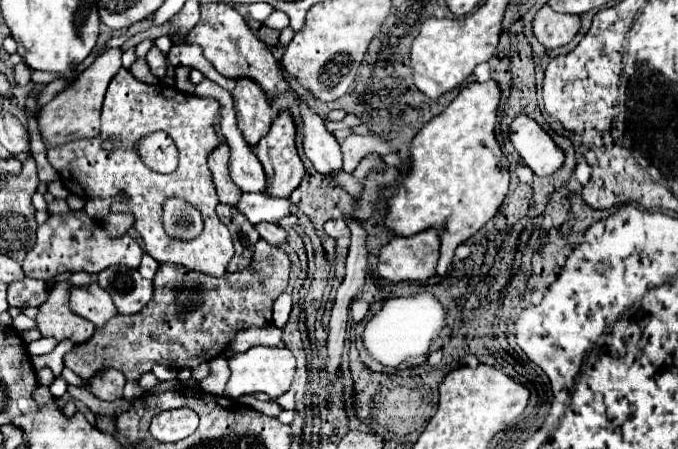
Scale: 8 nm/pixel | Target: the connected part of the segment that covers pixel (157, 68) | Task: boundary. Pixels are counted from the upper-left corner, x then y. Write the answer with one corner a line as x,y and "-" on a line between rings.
153,47
149,53
147,53
147,63
151,67
151,73
157,77
157,79
163,79
165,73
167,73
167,57
157,49

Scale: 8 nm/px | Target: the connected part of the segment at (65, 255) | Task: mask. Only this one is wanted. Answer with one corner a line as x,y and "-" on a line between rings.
75,211
69,215
51,215
43,225
37,227
35,247
27,253
23,261
23,271
33,279
53,279
63,271
87,271
99,273
111,265
125,265
129,269
137,269
143,257
143,249
133,237
117,237
111,239
99,221
93,221
85,215
85,211

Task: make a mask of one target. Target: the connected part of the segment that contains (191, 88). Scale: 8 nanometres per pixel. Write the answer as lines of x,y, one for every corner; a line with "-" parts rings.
177,67
175,69
175,87
179,91
185,91
185,93
195,93
197,85
191,83
189,73
191,73
191,67

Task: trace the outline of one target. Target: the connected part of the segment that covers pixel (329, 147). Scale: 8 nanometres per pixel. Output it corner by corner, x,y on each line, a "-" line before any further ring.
305,103
301,105
301,115
305,121
303,129
303,149
307,159
313,163
315,171
329,175
341,169
341,147
333,133
327,131
325,121
313,113

